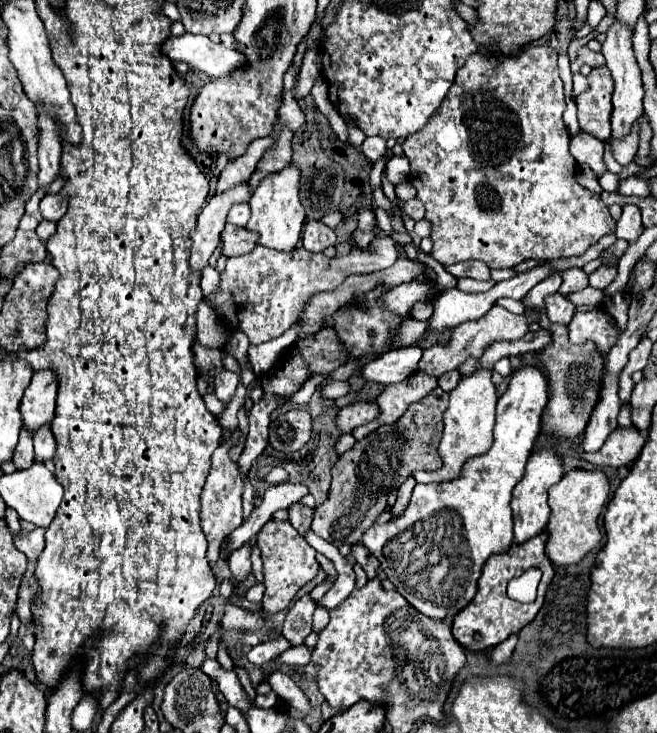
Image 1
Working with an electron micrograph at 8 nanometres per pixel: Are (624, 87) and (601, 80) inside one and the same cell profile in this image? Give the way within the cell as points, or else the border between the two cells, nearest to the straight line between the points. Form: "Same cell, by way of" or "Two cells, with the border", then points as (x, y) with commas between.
Two cells, with the border (605, 66), (609, 68), (609, 71), (611, 72), (614, 81), (614, 93), (612, 96), (613, 110), (610, 118), (610, 138)

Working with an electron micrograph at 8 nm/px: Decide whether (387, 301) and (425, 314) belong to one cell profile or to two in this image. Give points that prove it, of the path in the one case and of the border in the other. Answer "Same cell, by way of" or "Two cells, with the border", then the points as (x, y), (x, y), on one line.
Two cells, with the border (411, 310), (417, 302), (432, 300)

